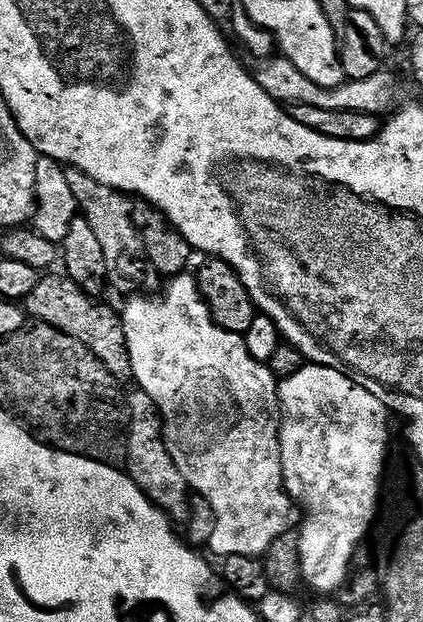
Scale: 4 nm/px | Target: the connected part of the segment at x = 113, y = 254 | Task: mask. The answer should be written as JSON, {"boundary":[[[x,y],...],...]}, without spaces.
{"boundary":[[[68,169],[67,179],[69,188],[73,188],[76,207],[81,211],[81,216],[89,220],[101,248],[105,248],[105,264],[110,285],[114,289],[116,286],[119,290],[127,290],[131,282],[136,282],[139,286],[147,286],[151,281],[156,281],[157,275],[145,252],[142,233],[131,219],[132,199],[119,190],[93,180],[93,176],[87,176],[80,170]]]}

